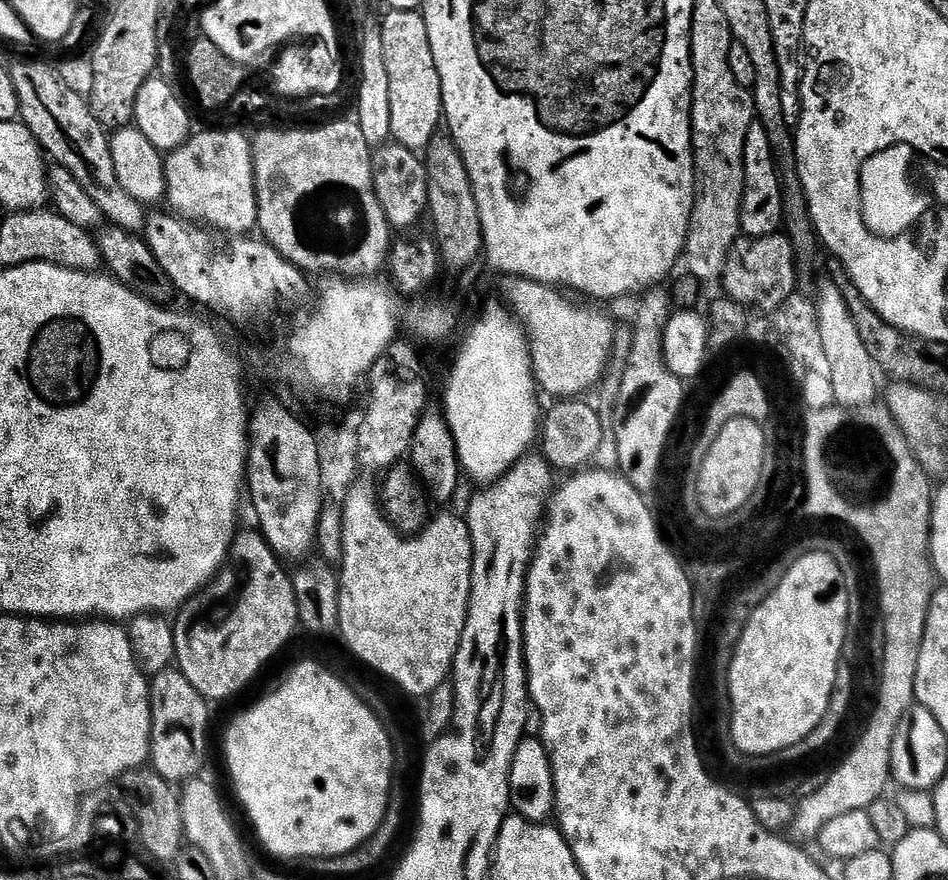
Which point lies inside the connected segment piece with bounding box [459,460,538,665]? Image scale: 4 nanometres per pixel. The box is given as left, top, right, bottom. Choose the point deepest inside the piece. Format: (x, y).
(498, 624)

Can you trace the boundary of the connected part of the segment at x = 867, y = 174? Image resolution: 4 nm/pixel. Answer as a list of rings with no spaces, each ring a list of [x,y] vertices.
[[[908,144],[894,145],[869,158],[860,168],[861,204],[863,220],[869,230],[884,240],[903,239],[910,230],[917,227],[923,217],[929,213],[928,200],[912,182],[912,164],[916,162],[916,148]]]

